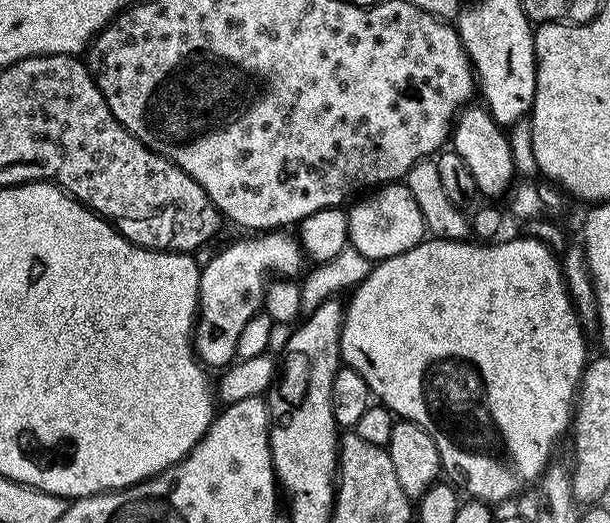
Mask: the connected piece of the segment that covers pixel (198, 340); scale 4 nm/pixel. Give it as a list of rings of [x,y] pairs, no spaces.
[[[270,231],[265,235],[250,235],[247,241],[234,241],[217,250],[207,266],[201,266],[198,274],[198,316],[194,323],[194,355],[203,366],[221,370],[229,366],[236,357],[236,339],[240,331],[263,308],[266,286],[272,275],[278,279],[298,279],[308,265],[308,257],[301,244],[286,231]]]

